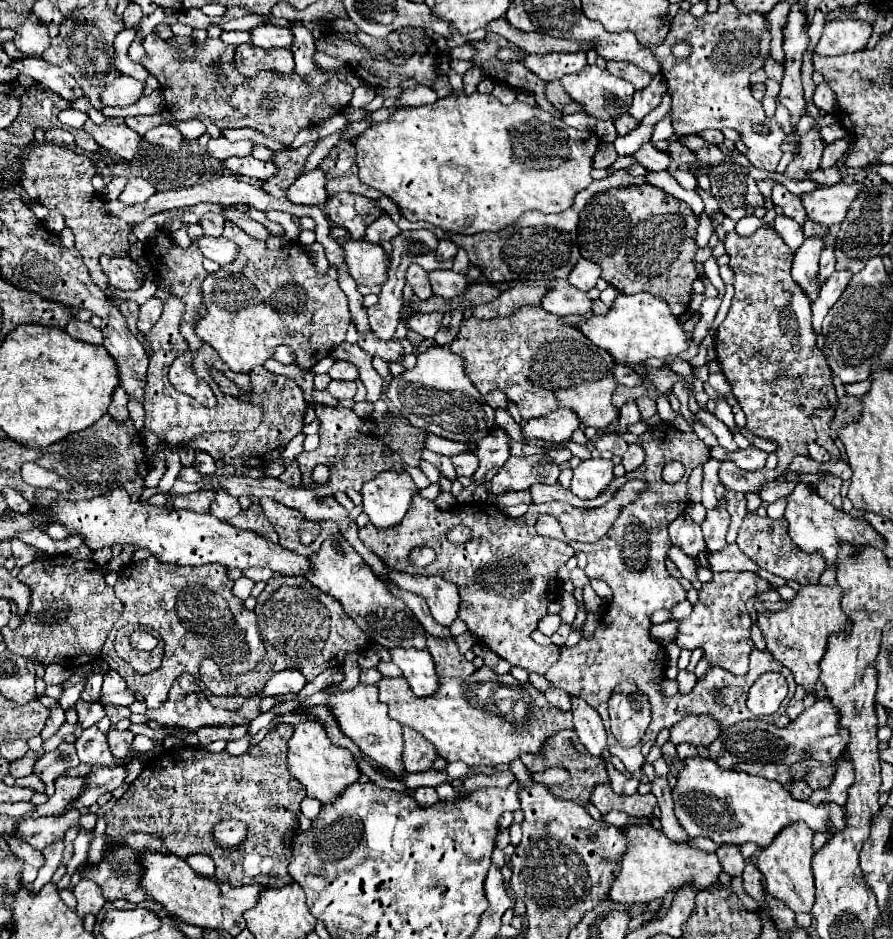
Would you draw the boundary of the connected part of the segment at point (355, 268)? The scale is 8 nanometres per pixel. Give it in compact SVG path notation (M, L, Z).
M348 239L342 243L348 273L356 285L382 285L386 281L386 251L368 241Z

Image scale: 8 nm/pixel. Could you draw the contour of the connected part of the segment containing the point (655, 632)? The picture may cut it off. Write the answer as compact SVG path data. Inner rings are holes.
M674 619L674 621L666 621L666 623L660 623L660 625L652 625L650 629L650 635L660 641L662 645L668 645L676 639L676 633L678 633L678 627L680 627L680 621Z

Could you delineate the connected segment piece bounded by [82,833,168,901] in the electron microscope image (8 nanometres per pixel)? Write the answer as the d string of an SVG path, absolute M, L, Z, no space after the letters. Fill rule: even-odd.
M128 833L124 837L112 839L108 835L104 835L106 839L106 851L102 853L102 861L98 865L90 865L84 863L82 865L82 877L84 879L92 879L94 883L98 883L102 887L102 895L106 901L116 901L116 899L124 899L128 893L140 889L140 881L142 881L142 863L140 857L148 851L156 851L156 853L168 853L164 841L158 835L148 835L148 833Z

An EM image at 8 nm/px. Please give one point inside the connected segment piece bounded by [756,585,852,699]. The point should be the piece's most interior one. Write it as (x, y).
(798, 636)

